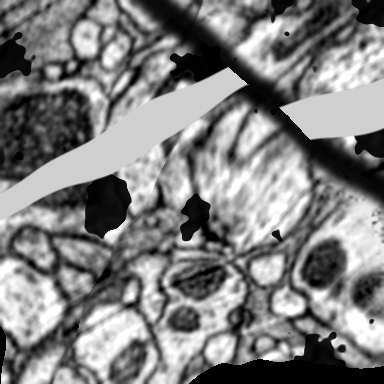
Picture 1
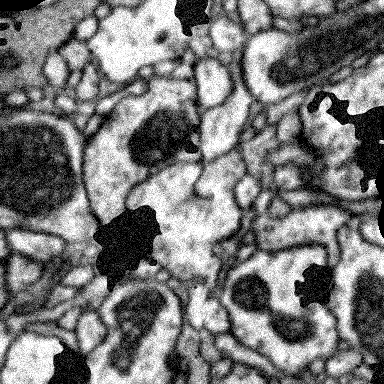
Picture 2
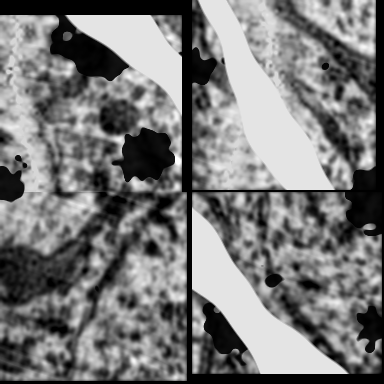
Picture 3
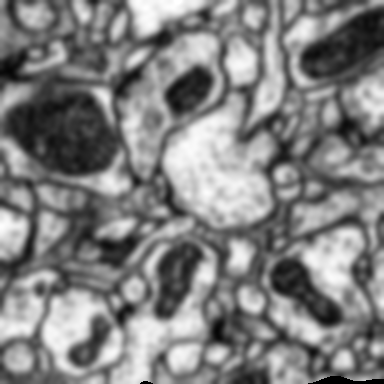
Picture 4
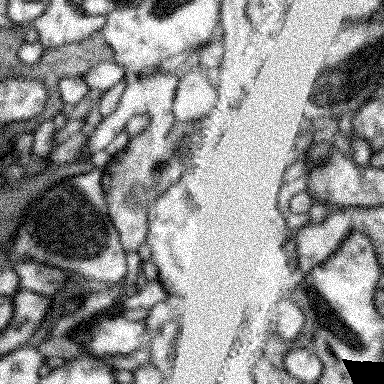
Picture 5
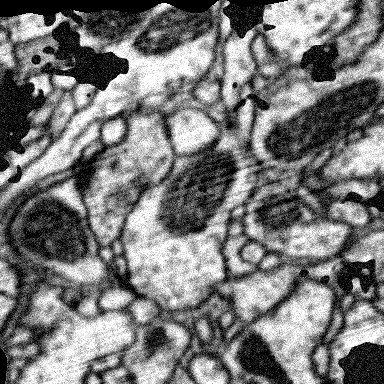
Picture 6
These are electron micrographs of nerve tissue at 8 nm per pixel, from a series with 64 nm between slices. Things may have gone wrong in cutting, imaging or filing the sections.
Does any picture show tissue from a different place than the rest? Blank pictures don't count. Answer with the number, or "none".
3

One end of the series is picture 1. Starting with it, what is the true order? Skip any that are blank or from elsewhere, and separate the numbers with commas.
1, 2, 4, 5, 6

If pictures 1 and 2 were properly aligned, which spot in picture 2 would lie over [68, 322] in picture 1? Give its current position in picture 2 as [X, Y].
[19, 308]

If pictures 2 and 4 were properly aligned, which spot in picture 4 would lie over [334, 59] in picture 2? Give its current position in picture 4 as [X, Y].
[370, 45]

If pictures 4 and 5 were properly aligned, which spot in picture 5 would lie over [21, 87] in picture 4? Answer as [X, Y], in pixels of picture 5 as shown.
[13, 174]

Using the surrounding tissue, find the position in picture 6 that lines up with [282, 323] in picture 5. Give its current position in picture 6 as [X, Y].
[198, 337]

